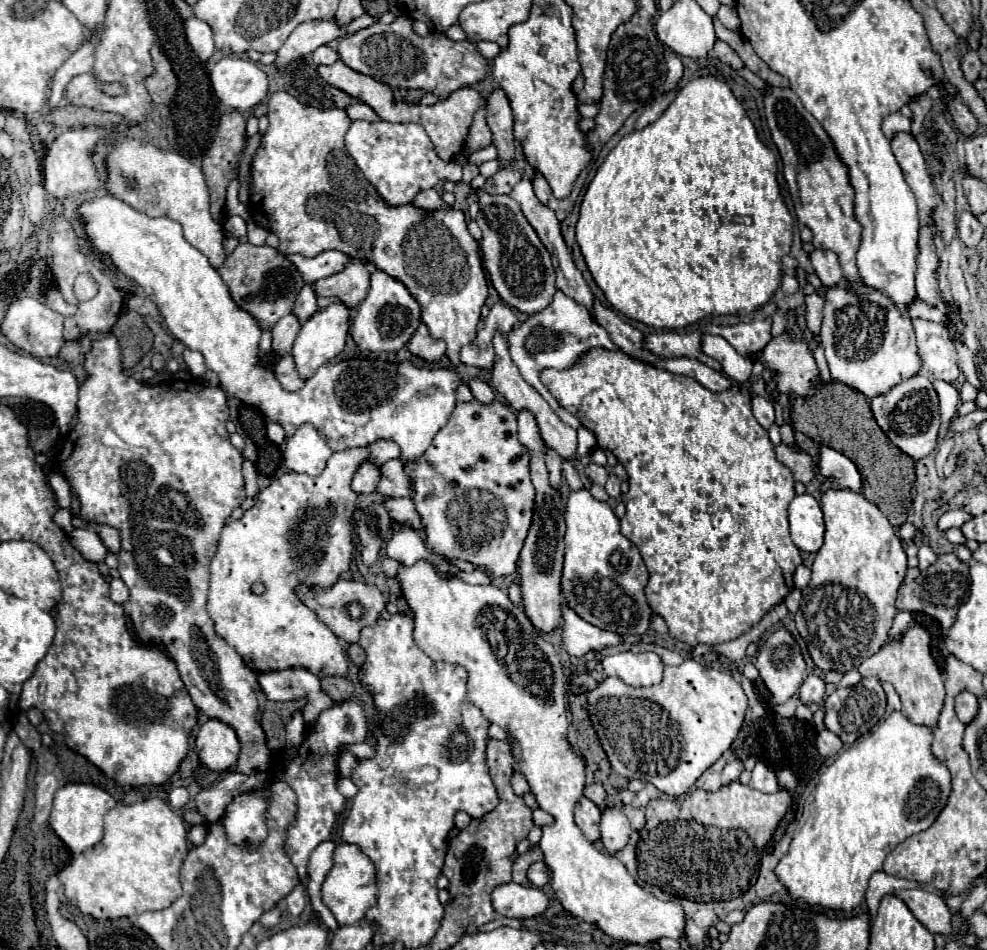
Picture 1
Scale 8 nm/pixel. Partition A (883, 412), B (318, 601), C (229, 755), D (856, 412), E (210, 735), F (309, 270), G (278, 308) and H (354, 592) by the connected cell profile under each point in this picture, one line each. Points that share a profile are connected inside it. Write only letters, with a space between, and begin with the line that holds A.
A
B H
C E
D
F
G

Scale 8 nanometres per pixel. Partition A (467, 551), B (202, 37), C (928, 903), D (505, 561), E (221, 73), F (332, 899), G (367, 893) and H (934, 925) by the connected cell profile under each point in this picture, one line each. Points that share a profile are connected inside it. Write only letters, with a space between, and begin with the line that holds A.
A D
B
C H
E
F G

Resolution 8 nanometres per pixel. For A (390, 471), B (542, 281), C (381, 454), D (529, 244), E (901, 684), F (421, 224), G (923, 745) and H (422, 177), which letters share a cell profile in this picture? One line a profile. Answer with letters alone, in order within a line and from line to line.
A
B D
C
E
F
G
H

